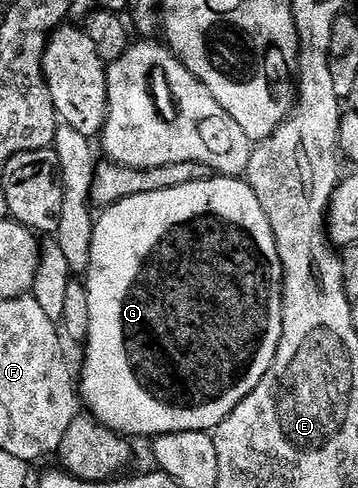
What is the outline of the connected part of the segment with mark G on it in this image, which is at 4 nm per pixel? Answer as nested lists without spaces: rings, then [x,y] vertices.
[[[217,175],[214,179],[206,179],[202,183],[182,183],[182,187],[170,187],[166,191],[150,191],[146,195],[134,195],[122,199],[117,205],[109,205],[103,210],[104,213],[95,218],[96,226],[92,232],[92,246],[90,247],[90,263],[86,274],[88,286],[88,298],[90,299],[90,335],[84,355],[84,371],[78,381],[78,389],[82,394],[82,401],[88,404],[87,412],[106,427],[110,427],[116,433],[123,433],[129,439],[136,437],[148,437],[155,439],[164,433],[181,433],[182,431],[205,431],[215,430],[216,426],[222,424],[232,414],[234,407],[258,387],[260,380],[270,371],[274,363],[274,355],[278,351],[278,343],[282,339],[282,307],[284,306],[284,268],[278,257],[278,243],[274,239],[274,231],[270,229],[270,219],[266,217],[266,211],[262,211],[262,203],[258,203],[258,195],[248,186],[247,180],[238,177],[221,177]]]

